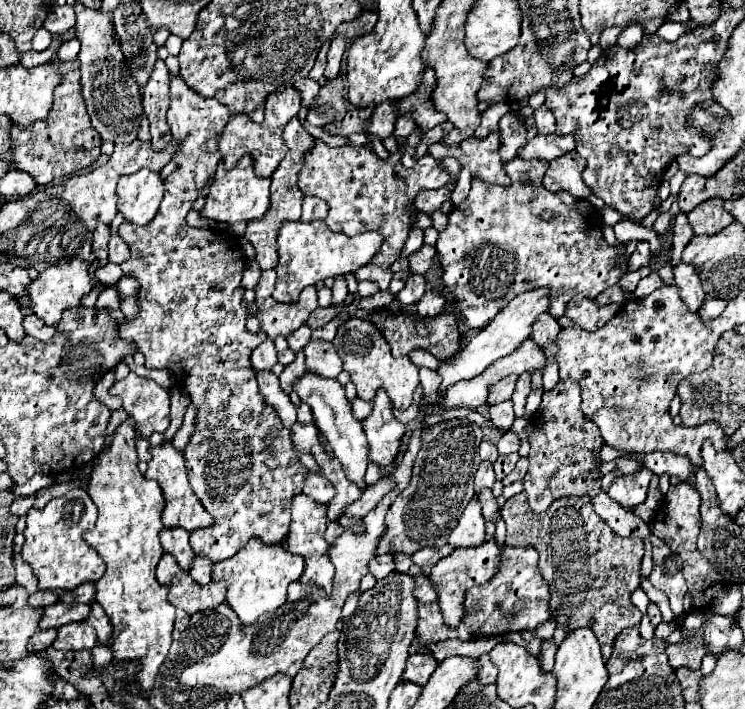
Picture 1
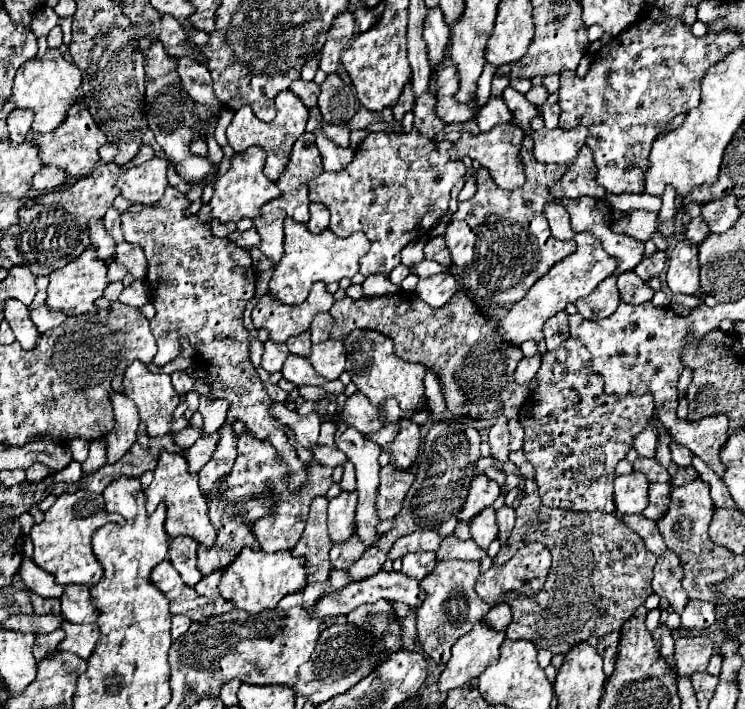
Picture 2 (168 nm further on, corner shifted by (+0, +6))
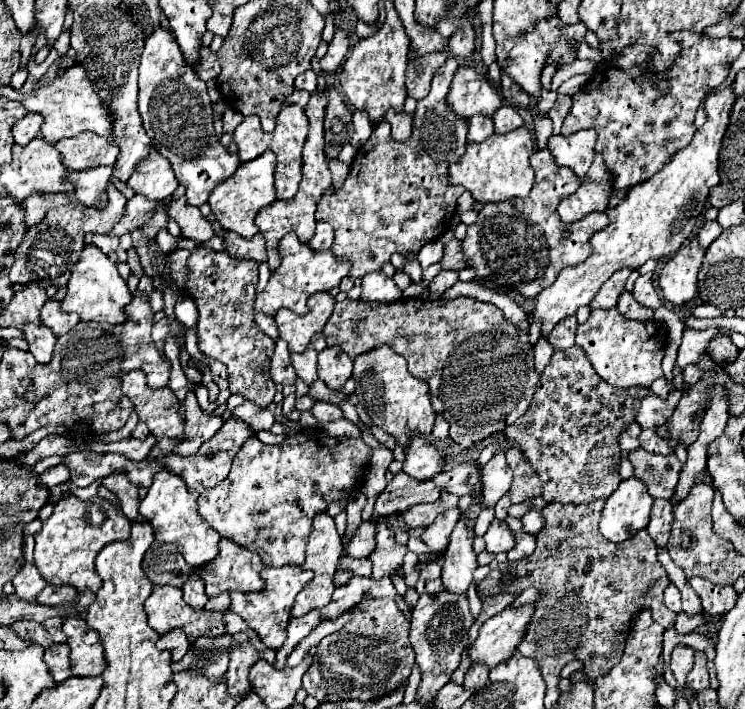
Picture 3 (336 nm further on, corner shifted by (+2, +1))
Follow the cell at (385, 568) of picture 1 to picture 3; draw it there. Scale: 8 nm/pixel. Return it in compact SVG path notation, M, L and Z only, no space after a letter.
M457 507L453 509L447 509L445 513L441 513L433 525L429 525L429 529L421 535L421 539L435 551L435 553L441 553L447 543L449 543L449 537L451 537L451 531L453 527L457 525L461 517L461 511Z

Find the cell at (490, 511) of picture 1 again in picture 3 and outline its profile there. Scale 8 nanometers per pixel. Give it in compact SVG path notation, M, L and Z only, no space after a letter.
M525 531L515 533L515 537L517 537L517 545L507 553L507 559L509 559L511 563L517 563L517 561L529 557L529 555L535 551L535 547L537 547L537 545L535 545L535 537L529 535L529 533L525 533Z

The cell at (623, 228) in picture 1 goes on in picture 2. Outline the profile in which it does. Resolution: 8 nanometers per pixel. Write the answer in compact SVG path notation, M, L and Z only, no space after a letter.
M681 240L669 256L667 284L673 294L697 294L699 284L699 260L697 260L697 244L689 244Z

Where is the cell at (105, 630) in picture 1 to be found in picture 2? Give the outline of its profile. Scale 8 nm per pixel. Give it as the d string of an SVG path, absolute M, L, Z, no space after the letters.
M69 584L61 596L61 612L65 620L75 624L95 622L99 618L97 608L93 606L93 596L87 584Z

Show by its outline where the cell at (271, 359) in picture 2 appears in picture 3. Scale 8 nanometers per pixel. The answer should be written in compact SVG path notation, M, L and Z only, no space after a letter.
M283 339L277 341L277 347L275 347L275 353L271 359L271 377L277 385L293 385L297 379L297 373L291 365L289 349L287 349Z

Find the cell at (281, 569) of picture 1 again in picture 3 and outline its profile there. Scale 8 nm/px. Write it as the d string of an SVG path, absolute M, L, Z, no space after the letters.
M285 565L285 567L265 567L261 571L261 577L267 583L267 589L261 593L249 593L249 595L241 595L241 593L233 593L233 605L231 611L237 613L247 625L249 629L253 629L257 633L257 637L271 649L279 649L287 637L287 621L291 617L291 607L293 601L297 597L297 593L313 579L313 573L295 567L295 565Z

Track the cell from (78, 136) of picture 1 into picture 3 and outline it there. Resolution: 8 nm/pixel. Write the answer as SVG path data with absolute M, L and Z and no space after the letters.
M79 133L73 139L61 139L55 145L57 151L63 155L65 167L71 171L75 169L89 169L99 165L115 165L119 147L105 137L97 137L95 133Z

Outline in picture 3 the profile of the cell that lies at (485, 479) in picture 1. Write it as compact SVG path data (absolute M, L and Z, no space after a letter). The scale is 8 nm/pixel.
M465 515L453 529L453 537L445 551L443 563L443 589L457 595L467 595L473 581L473 571L477 565L477 555L473 551L473 533L465 533Z

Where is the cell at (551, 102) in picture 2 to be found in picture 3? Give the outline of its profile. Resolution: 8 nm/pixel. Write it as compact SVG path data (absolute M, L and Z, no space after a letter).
M557 95L555 105L547 113L547 117L553 121L553 133L559 133L561 131L561 125L565 121L569 109L571 109L571 95Z

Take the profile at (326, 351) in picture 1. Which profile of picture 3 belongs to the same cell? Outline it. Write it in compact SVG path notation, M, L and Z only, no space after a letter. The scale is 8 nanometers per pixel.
M327 347L319 353L319 379L339 391L353 373L353 361L341 347Z

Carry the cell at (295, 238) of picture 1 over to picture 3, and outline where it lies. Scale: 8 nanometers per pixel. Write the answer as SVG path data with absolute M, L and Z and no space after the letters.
M289 233L279 243L279 253L283 257L281 267L273 271L267 287L255 299L255 311L273 317L279 309L291 309L295 313L307 313L307 299L319 291L331 291L341 283L349 273L349 263L339 263L331 251L313 253L313 249L297 239L295 233Z

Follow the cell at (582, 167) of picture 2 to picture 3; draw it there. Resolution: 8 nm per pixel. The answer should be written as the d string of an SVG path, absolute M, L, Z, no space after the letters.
M597 153L589 173L581 183L581 189L573 197L561 201L561 205L557 207L561 221L571 225L589 213L605 213L609 209L609 199L613 195L611 179L611 171L607 169L603 157Z

